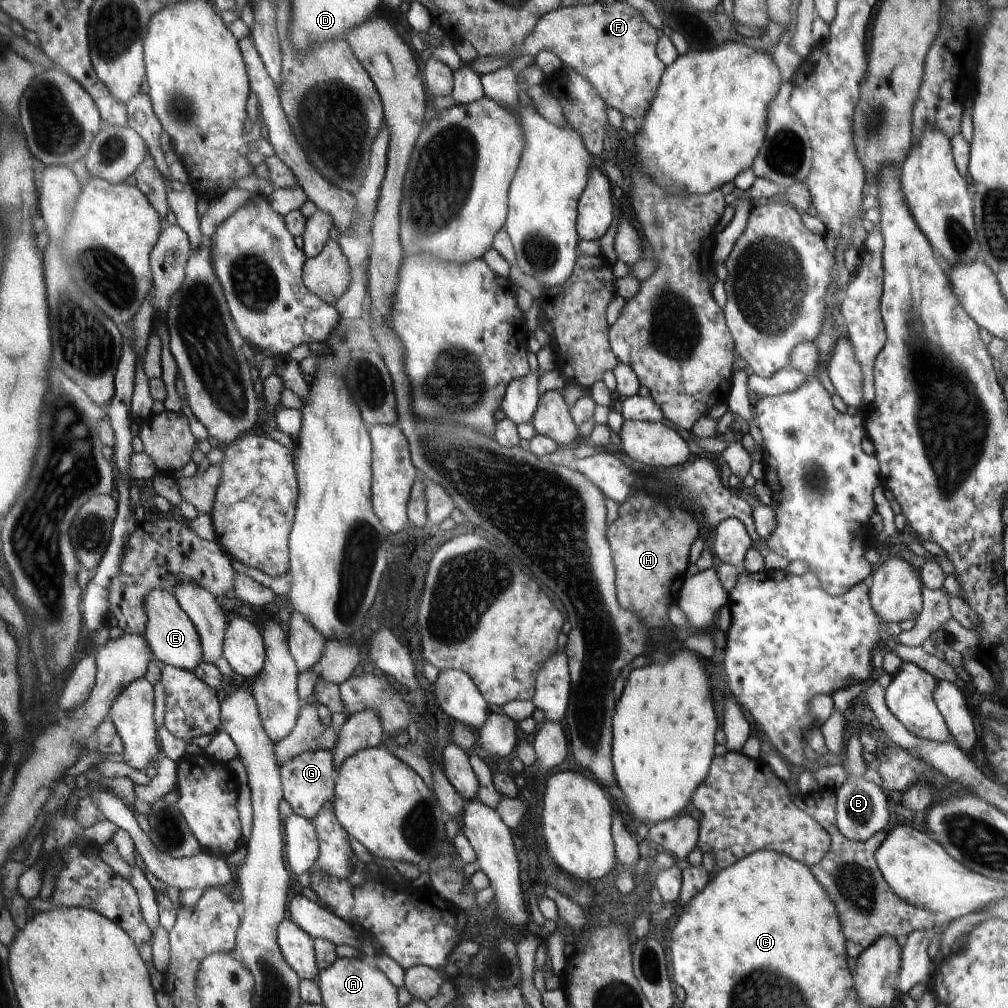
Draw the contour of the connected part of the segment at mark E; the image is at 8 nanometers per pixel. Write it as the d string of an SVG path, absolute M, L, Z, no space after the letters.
M154 589L144 597L143 603L147 616L144 634L151 654L166 665L194 672L203 662L202 640L195 623L184 612L177 598L171 592Z

